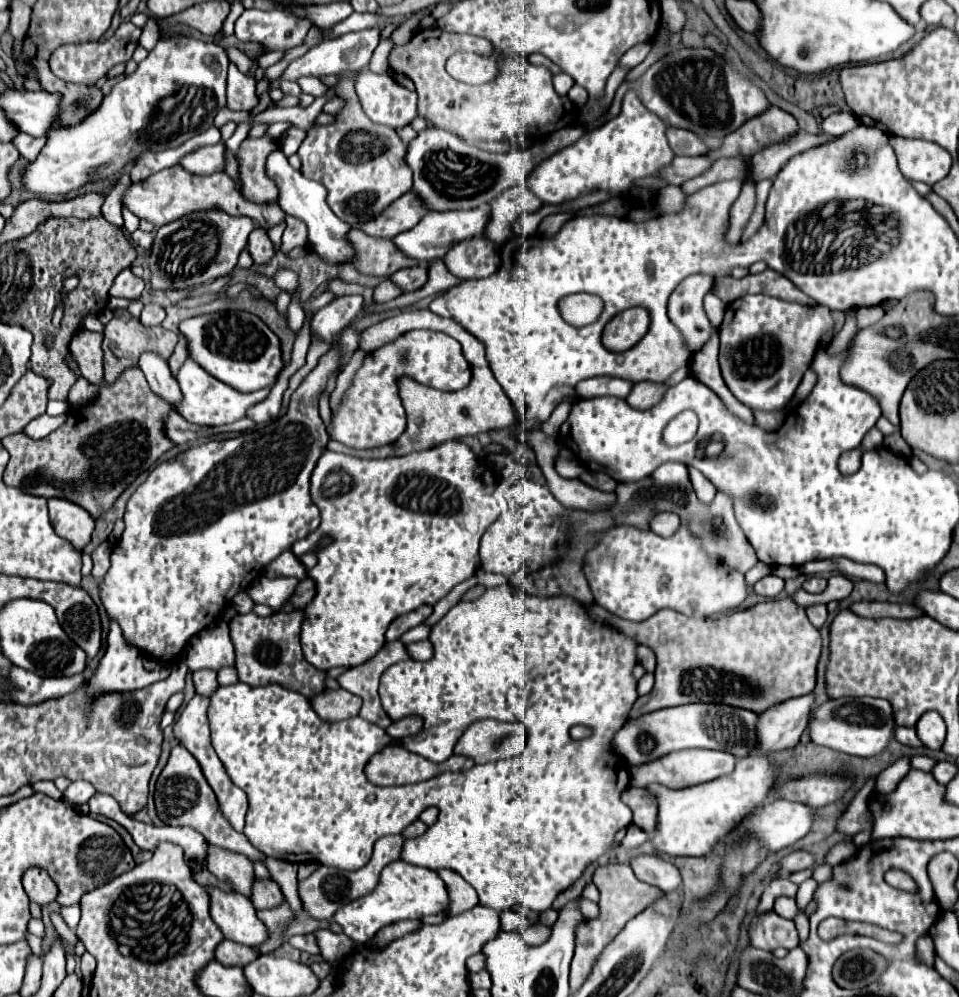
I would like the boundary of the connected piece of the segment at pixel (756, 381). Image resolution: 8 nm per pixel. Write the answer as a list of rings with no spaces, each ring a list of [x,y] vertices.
[[[745,295],[729,303],[719,327],[719,365],[727,387],[751,409],[785,409],[811,365],[821,335],[831,327],[831,311],[823,305],[807,307],[769,295]]]

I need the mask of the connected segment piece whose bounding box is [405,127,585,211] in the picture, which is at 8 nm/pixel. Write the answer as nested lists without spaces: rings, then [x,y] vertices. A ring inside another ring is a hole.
[[[427,127],[409,143],[405,163],[413,171],[413,187],[411,191],[423,201],[429,211],[451,211],[451,209],[475,209],[489,205],[497,195],[505,189],[515,187],[519,183],[527,183],[531,171],[549,159],[553,153],[577,143],[583,137],[583,127],[565,127],[549,135],[545,143],[539,147],[531,147],[525,151],[509,151],[509,153],[487,153],[473,145],[467,145],[459,137]]]

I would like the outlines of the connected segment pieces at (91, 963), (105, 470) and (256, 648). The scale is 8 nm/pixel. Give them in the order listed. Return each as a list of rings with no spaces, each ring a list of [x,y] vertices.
[[[85,953],[85,955],[81,957],[81,965],[79,965],[79,969],[81,969],[81,977],[83,977],[83,981],[91,981],[93,971],[95,971],[95,959],[93,959],[93,955]]]
[[[79,333],[71,339],[71,353],[81,375],[89,383],[99,385],[99,395],[93,401],[93,405],[83,405],[81,409],[69,409],[65,425],[57,427],[45,439],[29,441],[25,433],[13,433],[1,439],[3,447],[11,455],[3,475],[5,485],[17,487],[29,495],[37,495],[45,499],[51,499],[51,497],[69,499],[73,503],[79,503],[83,509],[87,509],[93,519],[99,519],[107,509],[111,509],[113,501],[139,477],[139,473],[147,471],[165,451],[173,447],[173,443],[165,439],[163,425],[161,425],[163,415],[167,415],[171,405],[165,403],[159,395],[155,395],[149,389],[149,383],[145,381],[139,367],[125,369],[115,383],[107,385],[103,381],[103,355],[99,349],[99,341],[101,341],[99,333]]]
[[[295,611],[293,615],[273,613],[269,617],[257,617],[255,613],[235,615],[233,621],[229,623],[229,635],[235,647],[235,669],[239,673],[239,681],[251,687],[277,683],[305,697],[321,693],[325,687],[325,673],[311,667],[303,659],[299,645],[301,623],[303,623],[303,611]]]

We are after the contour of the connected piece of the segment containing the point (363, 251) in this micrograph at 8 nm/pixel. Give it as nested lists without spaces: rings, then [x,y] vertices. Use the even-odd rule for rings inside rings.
[[[351,231],[351,241],[355,243],[355,251],[359,251],[359,259],[355,259],[355,267],[365,273],[365,275],[375,275],[375,277],[391,277],[395,271],[399,269],[405,269],[405,267],[415,267],[415,265],[425,265],[429,267],[429,261],[427,263],[421,263],[417,259],[411,259],[407,255],[403,255],[391,239],[375,239],[375,237],[369,237],[369,235],[363,235],[363,231]]]

